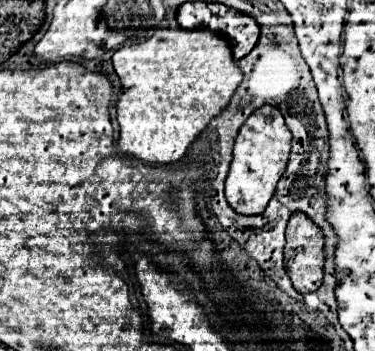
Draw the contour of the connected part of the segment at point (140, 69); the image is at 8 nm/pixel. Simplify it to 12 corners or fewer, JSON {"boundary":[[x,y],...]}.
{"boundary":[[209,29],[118,49],[118,149],[182,161],[242,71]]}

